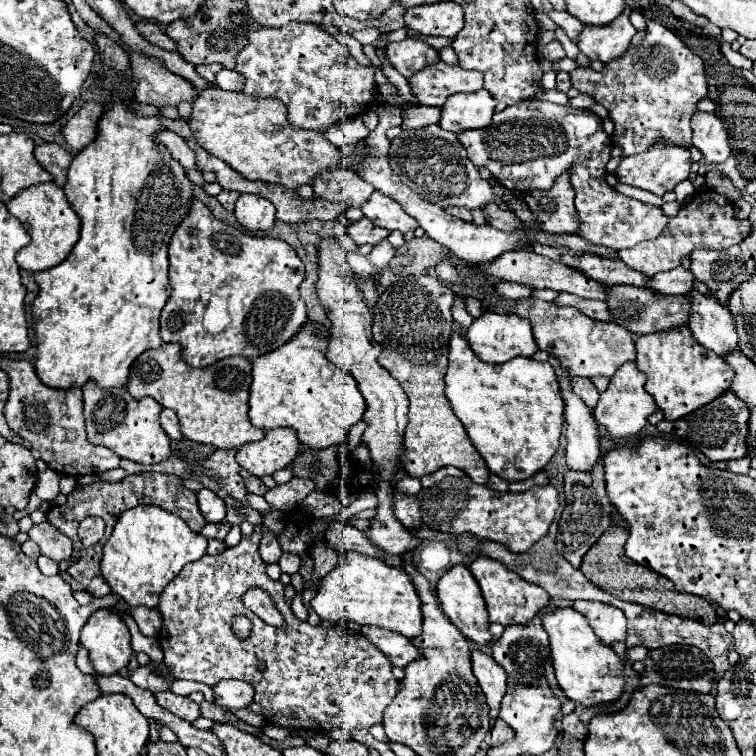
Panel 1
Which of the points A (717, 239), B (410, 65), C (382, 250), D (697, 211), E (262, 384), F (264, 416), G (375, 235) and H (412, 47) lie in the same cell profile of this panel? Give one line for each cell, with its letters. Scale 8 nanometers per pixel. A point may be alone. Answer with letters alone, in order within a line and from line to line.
A D
B H
C
E F
G

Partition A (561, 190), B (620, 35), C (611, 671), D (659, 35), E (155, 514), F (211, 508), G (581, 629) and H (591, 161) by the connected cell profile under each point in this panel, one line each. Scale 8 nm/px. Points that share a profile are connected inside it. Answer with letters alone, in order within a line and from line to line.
A
B
C G
D
E
F
H

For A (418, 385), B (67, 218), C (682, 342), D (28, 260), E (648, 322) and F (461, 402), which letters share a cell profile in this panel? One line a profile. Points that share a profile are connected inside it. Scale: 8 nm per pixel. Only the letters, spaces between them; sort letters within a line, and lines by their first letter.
A
B D
C
E
F

